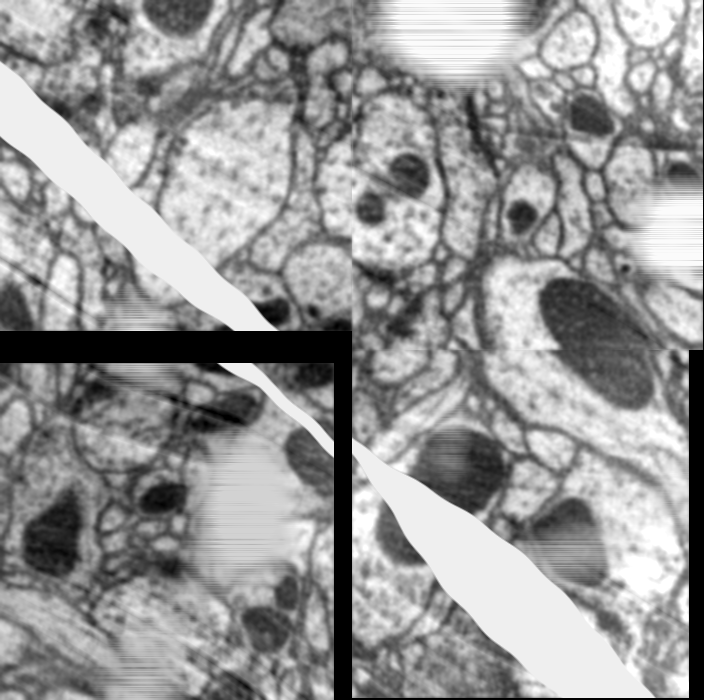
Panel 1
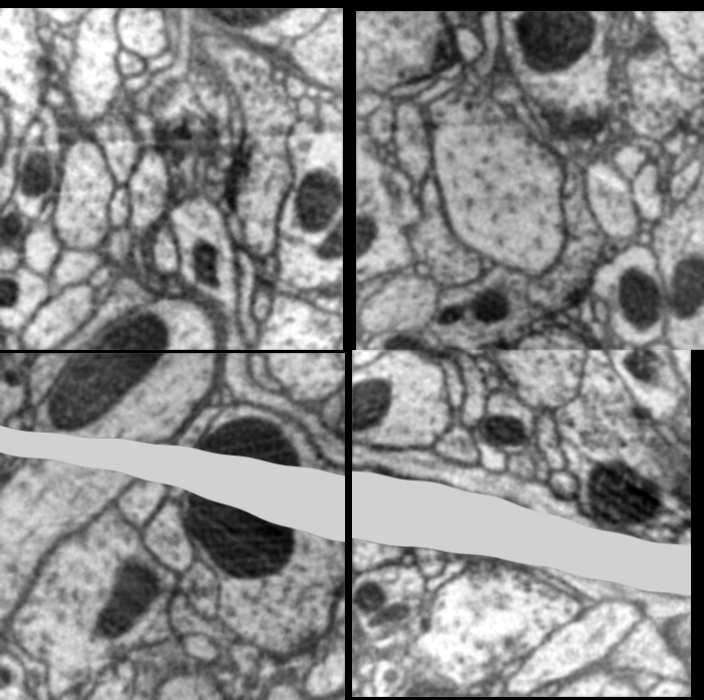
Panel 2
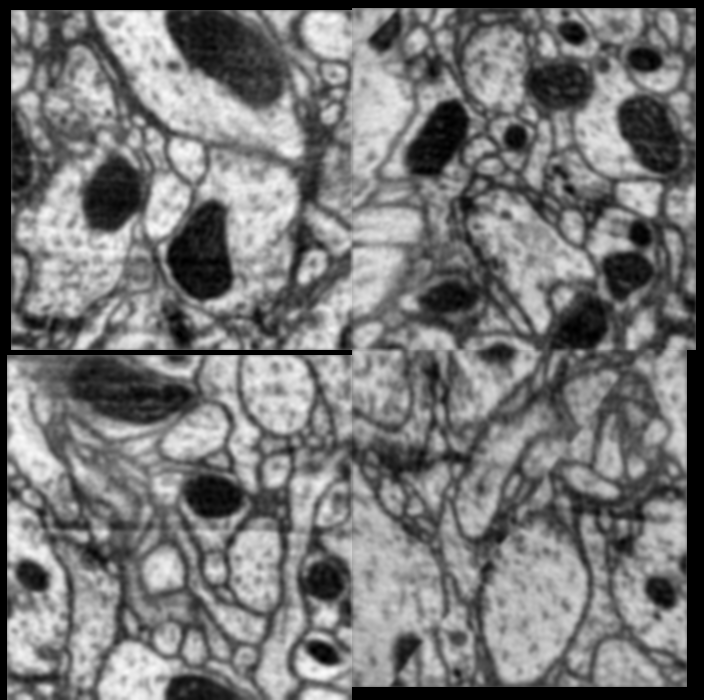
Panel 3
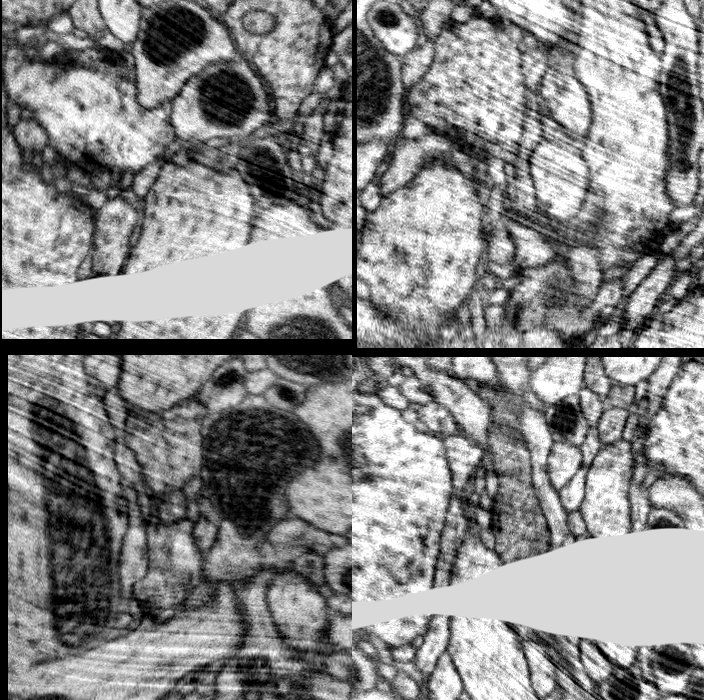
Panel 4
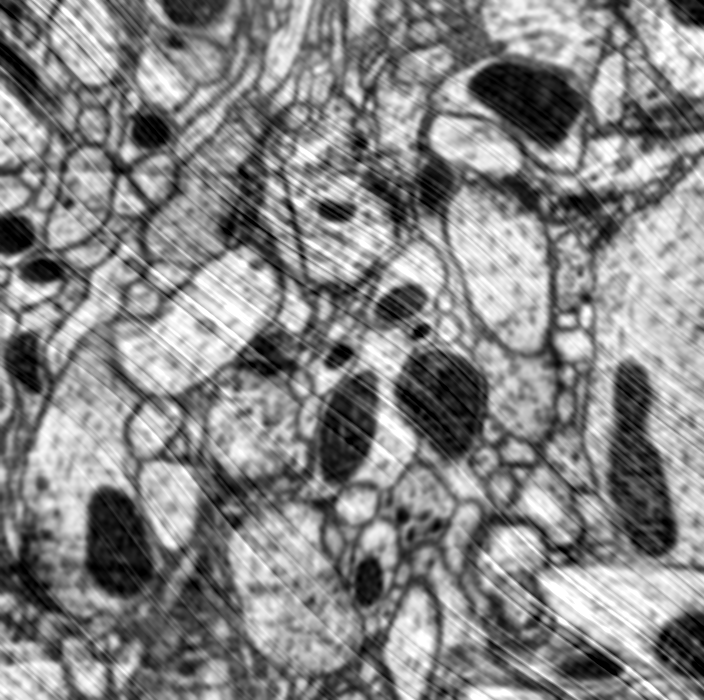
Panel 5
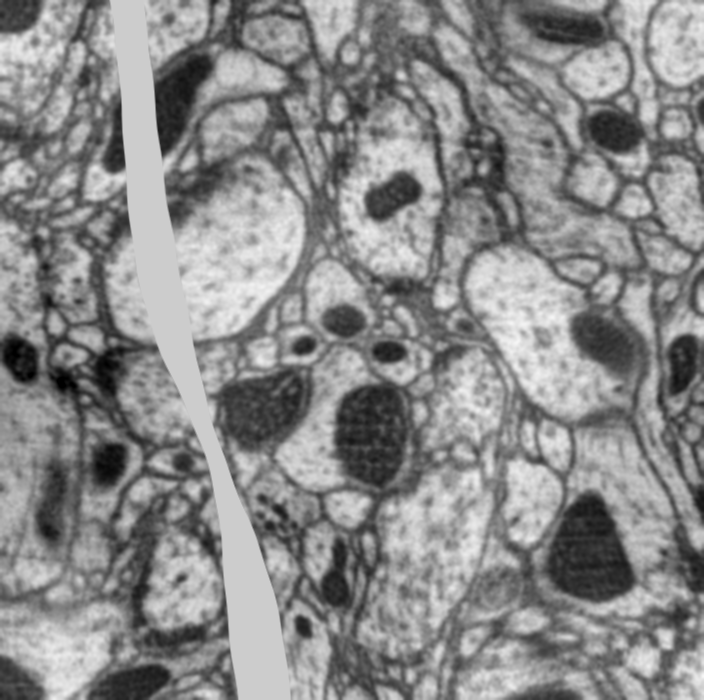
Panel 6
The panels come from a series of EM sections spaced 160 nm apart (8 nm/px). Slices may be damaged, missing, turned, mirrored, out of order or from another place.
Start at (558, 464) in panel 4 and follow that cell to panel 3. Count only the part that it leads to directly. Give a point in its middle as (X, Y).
(162, 571)

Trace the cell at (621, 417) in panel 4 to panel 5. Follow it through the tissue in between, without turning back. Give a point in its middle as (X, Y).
(93, 124)

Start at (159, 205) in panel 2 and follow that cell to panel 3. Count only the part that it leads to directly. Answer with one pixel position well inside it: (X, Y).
(193, 650)

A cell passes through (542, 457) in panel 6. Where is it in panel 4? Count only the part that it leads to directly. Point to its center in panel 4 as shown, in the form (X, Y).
(570, 109)

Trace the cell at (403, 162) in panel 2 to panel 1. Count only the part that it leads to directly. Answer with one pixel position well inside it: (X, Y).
(319, 105)

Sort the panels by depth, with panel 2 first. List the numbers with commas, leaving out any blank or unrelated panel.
2, 1, 3, 6, 5, 4

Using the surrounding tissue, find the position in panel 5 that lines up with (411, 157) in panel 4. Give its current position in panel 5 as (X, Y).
(305, 507)

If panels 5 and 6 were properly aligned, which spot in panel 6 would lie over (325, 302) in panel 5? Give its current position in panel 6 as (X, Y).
(412, 295)

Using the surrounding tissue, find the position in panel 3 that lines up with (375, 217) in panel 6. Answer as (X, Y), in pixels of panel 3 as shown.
(663, 594)

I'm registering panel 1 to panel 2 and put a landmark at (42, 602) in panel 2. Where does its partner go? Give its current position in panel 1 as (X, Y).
(655, 555)

